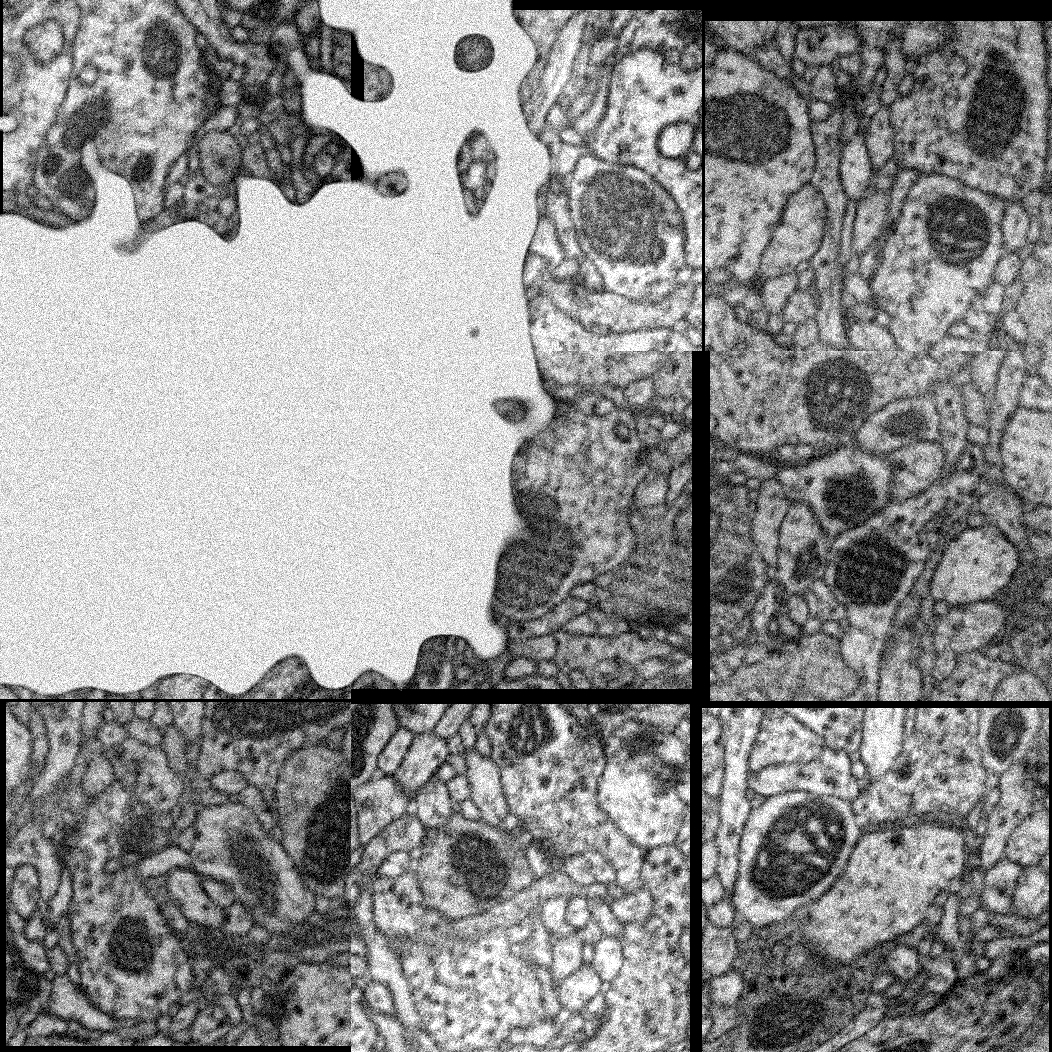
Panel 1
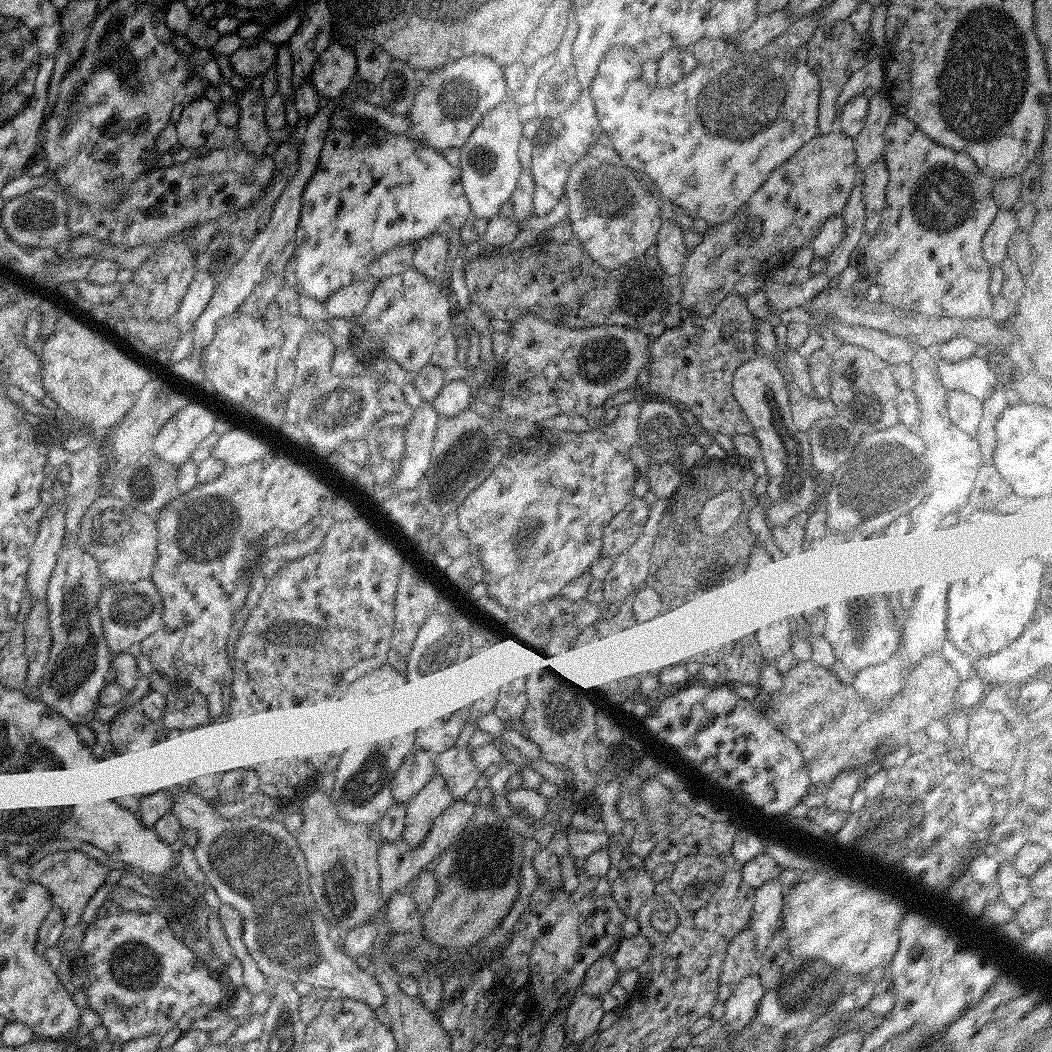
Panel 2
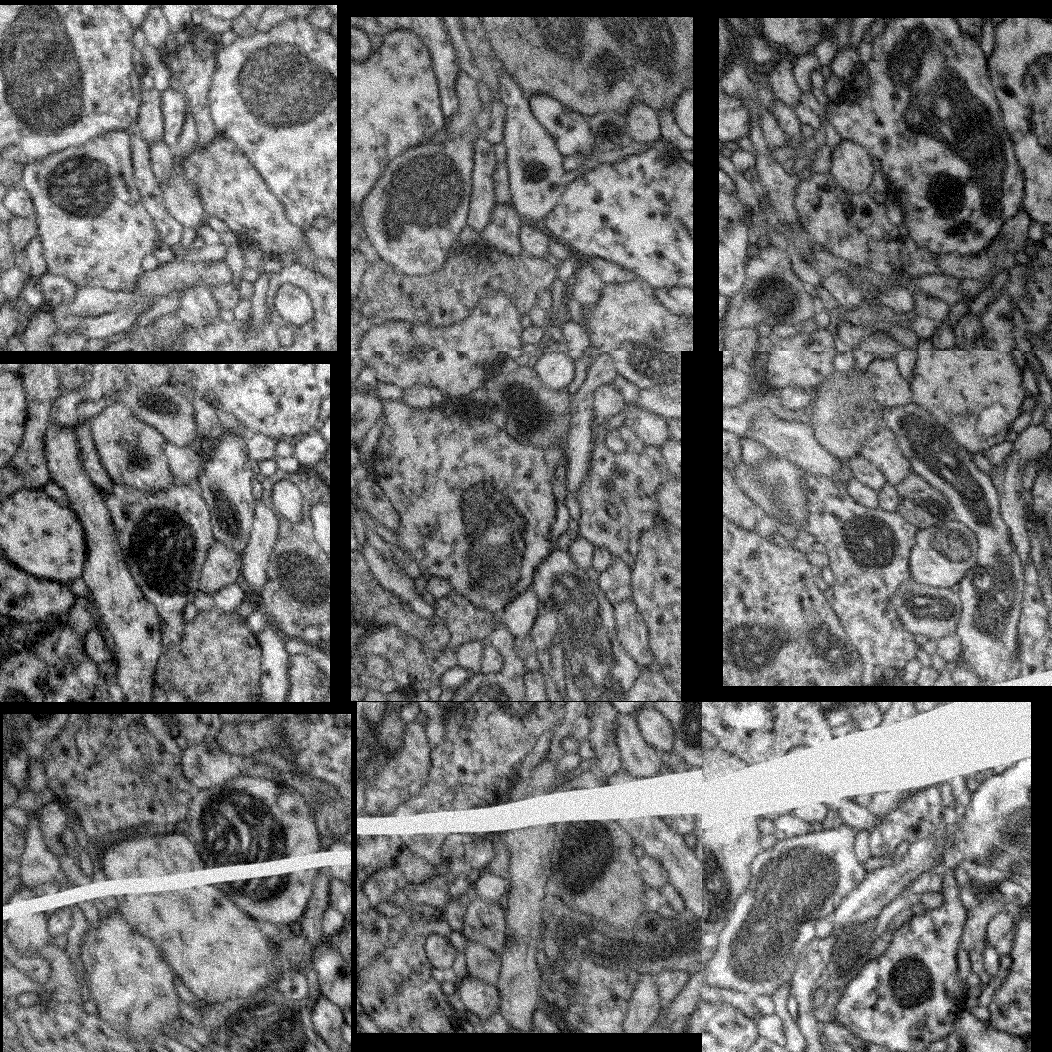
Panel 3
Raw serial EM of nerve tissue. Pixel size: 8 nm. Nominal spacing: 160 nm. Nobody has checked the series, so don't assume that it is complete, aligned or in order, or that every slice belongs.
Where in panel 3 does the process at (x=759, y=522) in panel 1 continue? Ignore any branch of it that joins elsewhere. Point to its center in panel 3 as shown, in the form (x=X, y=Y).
(x=255, y=565)

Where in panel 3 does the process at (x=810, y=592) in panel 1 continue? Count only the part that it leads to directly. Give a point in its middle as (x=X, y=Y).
(x=223, y=568)

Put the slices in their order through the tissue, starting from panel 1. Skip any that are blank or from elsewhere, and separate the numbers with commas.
1, 3, 2

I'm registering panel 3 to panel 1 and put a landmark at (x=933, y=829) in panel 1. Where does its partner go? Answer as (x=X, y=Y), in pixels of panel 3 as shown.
(x=115, y=824)

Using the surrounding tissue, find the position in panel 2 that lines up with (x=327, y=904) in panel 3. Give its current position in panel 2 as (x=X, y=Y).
(x=753, y=860)

